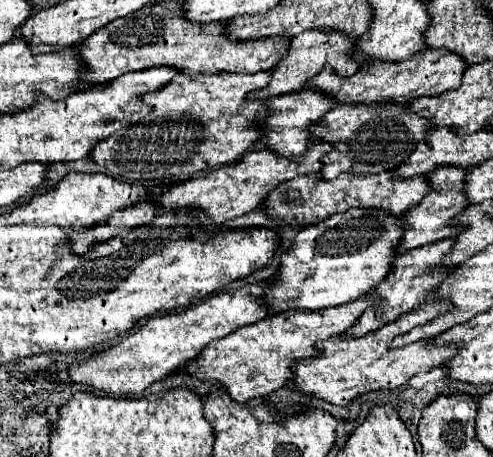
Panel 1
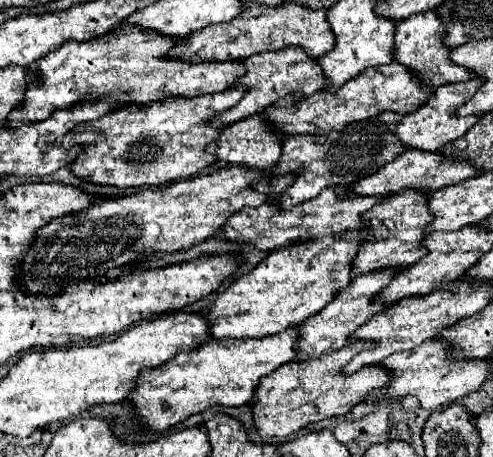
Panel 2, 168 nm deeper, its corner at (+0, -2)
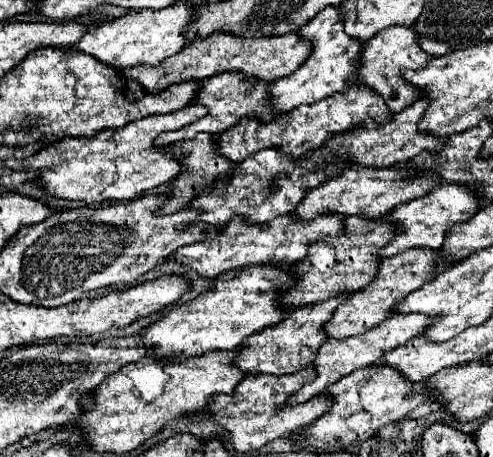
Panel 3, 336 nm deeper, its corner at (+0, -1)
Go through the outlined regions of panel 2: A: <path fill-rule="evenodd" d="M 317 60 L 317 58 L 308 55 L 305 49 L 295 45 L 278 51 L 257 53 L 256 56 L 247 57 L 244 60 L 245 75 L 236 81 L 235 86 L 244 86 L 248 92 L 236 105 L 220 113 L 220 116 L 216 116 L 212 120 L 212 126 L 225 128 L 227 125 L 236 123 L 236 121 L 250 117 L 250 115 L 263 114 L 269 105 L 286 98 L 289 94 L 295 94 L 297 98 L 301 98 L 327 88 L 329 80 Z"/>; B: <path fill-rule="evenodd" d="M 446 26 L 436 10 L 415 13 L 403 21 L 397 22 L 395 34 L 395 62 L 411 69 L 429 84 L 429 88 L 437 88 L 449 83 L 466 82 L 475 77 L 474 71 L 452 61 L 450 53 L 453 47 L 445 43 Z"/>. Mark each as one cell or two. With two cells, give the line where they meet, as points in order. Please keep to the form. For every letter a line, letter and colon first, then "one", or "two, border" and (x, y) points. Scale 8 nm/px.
A: one
B: one

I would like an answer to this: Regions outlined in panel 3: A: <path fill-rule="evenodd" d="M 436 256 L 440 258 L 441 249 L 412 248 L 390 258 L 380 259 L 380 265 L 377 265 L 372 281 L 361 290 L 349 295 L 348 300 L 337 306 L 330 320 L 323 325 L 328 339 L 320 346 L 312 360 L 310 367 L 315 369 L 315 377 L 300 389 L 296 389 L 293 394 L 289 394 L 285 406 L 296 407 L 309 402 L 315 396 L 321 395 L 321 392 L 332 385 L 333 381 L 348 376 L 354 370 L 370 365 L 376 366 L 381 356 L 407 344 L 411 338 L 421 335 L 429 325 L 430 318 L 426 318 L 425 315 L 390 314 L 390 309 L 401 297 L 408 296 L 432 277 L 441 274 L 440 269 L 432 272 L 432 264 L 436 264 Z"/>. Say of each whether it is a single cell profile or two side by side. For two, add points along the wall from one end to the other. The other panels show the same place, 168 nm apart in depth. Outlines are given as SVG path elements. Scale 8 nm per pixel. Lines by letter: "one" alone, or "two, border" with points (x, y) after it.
A: two, border (390, 314), (373, 327), (369, 327), (361, 333), (341, 339), (332, 337), (328, 339)

